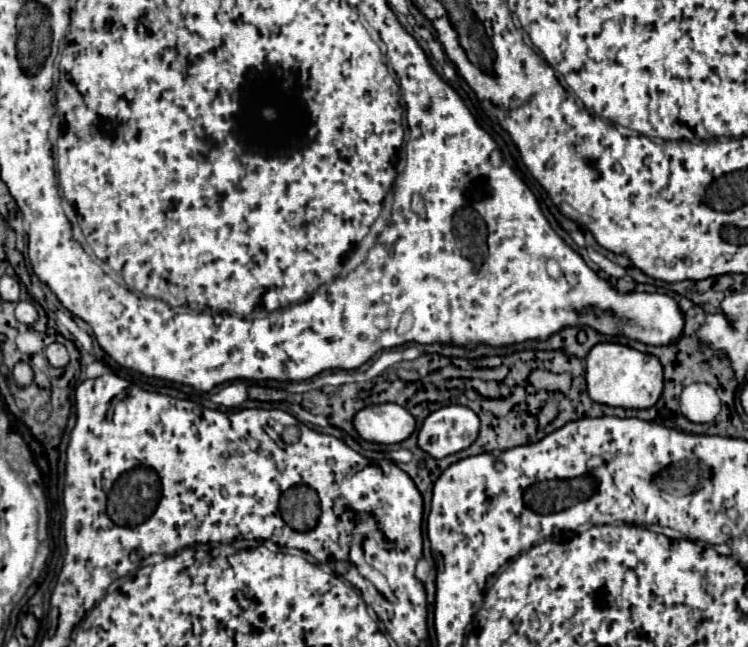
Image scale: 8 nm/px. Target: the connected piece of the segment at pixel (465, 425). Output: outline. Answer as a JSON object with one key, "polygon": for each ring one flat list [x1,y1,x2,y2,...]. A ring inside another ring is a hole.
{"polygon":[[447,405,423,421,417,443,433,459,443,459,467,449,477,439,479,427,481,421,475,411,463,405]]}

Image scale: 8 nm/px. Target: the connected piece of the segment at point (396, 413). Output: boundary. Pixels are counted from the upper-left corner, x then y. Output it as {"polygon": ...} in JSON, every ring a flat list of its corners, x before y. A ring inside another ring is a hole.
{"polygon":[[397,403,369,405,355,415,353,423,363,439,383,445,405,441,417,427,415,417]]}

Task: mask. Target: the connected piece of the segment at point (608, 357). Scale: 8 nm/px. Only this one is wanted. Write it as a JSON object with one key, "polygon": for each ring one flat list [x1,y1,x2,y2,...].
{"polygon":[[599,343,585,357,587,389,595,403,623,407,623,409,649,409,655,407,663,393,663,367,657,357,639,353,617,343]]}

